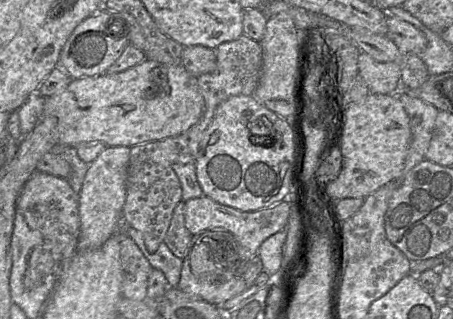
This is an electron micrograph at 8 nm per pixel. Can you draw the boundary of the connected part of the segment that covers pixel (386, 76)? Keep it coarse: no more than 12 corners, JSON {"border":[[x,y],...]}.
{"border":[[359,53],[358,75],[372,94],[401,86],[400,67]]}

